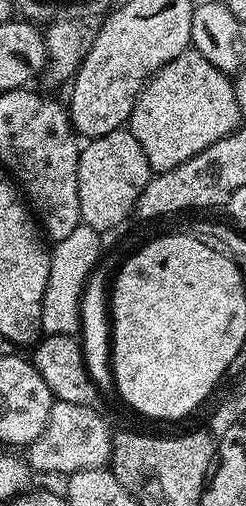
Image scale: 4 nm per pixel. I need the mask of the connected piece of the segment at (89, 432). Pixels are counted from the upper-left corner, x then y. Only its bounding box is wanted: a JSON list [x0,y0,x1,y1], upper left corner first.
[26,400,114,474]

